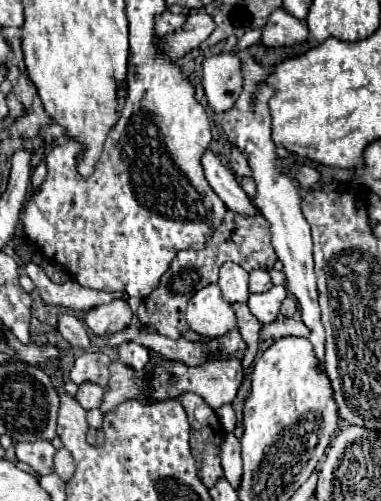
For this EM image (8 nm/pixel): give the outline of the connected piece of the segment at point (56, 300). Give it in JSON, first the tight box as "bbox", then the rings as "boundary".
{"bbox":[26,263,128,311],"boundary":[[[30,263],[26,267],[26,275],[34,281],[34,285],[38,287],[40,297],[46,305],[62,305],[62,307],[68,307],[74,311],[88,311],[92,307],[106,305],[114,299],[128,301],[126,293],[106,293],[106,291],[86,289],[86,287],[80,287],[74,279],[68,279],[64,285],[56,285],[46,277],[44,269],[34,263]]]}

